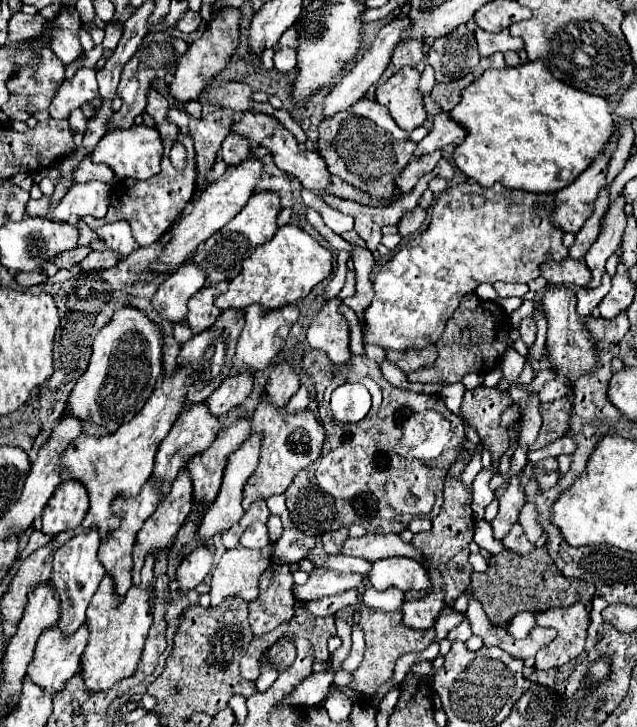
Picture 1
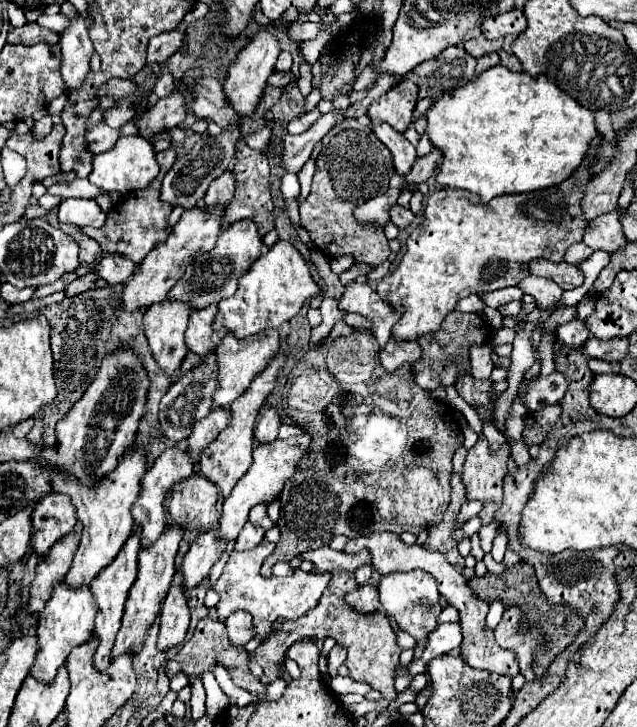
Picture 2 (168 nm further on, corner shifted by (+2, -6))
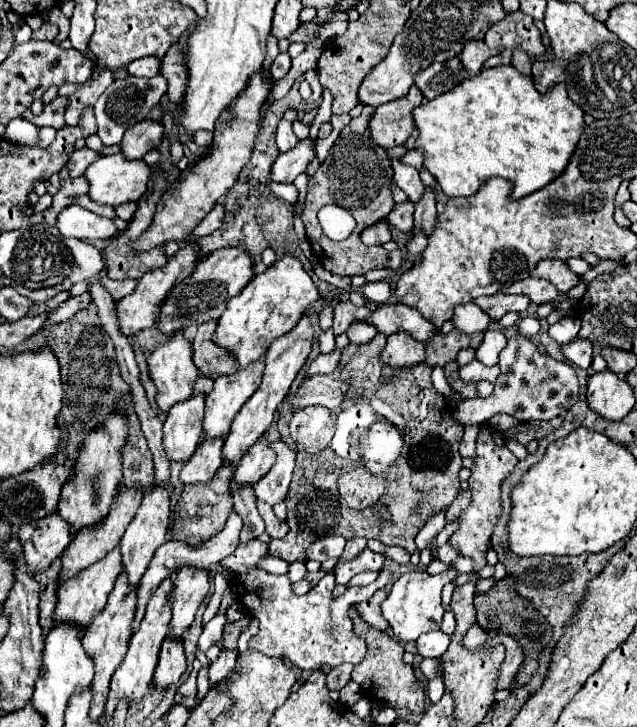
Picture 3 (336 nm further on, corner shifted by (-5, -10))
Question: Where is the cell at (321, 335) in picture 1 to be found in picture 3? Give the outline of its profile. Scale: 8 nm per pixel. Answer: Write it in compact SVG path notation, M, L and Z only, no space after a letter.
M343 299L337 303L335 307L335 319L333 319L333 333L335 335L341 335L345 333L347 325L353 321L353 319L367 319L371 315L371 309L365 305L365 307L355 307L349 299Z

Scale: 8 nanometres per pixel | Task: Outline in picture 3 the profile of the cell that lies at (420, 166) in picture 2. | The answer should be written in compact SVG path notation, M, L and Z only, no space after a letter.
M425 187L423 199L419 199L419 203L415 203L415 229L413 229L413 233L423 229L429 235L435 225L435 217L437 217L435 191L433 191L433 187Z

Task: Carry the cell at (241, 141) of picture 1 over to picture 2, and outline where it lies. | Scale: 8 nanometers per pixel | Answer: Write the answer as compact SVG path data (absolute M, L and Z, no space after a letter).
M226 171L224 175L220 175L220 179L216 179L208 193L204 195L204 207L216 207L216 205L228 205L232 199L232 191L234 191L234 179L232 173Z

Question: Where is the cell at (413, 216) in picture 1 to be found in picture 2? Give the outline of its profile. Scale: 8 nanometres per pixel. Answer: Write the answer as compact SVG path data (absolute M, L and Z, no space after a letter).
M394 205L394 207L390 209L390 215L392 215L392 223L394 223L398 229L404 229L404 227L408 227L408 225L414 221L412 211L406 209L406 207L400 207L400 205Z

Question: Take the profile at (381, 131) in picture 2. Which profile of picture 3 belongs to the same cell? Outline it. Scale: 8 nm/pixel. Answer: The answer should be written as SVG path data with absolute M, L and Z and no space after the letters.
M393 157L393 171L395 171L395 181L397 185L409 195L409 201L417 201L423 193L423 183L419 177L419 171L411 165L405 165L401 157Z

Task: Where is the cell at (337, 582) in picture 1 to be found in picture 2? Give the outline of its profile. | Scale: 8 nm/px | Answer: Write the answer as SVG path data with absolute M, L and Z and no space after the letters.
M262 539L262 543L254 549L246 551L232 551L224 573L220 579L212 585L212 589L220 595L220 603L217 604L217 612L220 618L227 618L236 611L246 611L252 615L252 627L254 637L262 639L268 635L274 621L280 617L284 621L294 621L302 615L306 615L310 609L314 609L322 597L322 591L328 587L328 573L304 573L302 569L296 569L288 577L262 577L260 567L264 559L273 553L275 544Z

